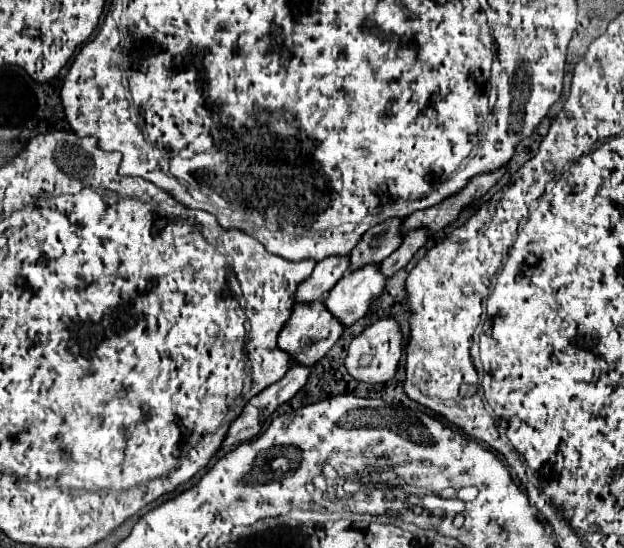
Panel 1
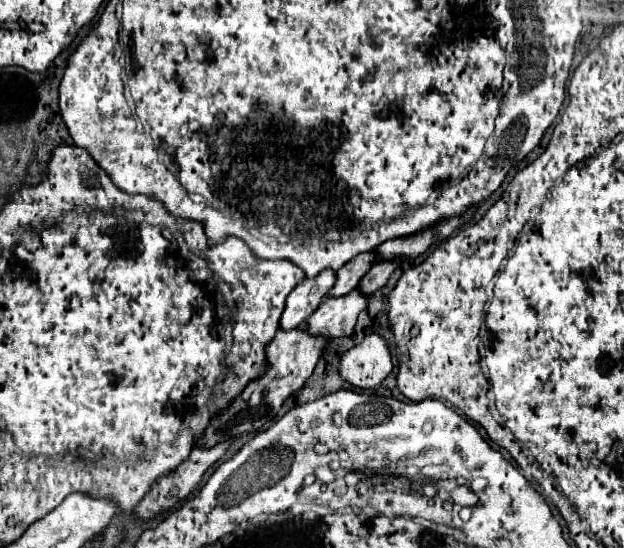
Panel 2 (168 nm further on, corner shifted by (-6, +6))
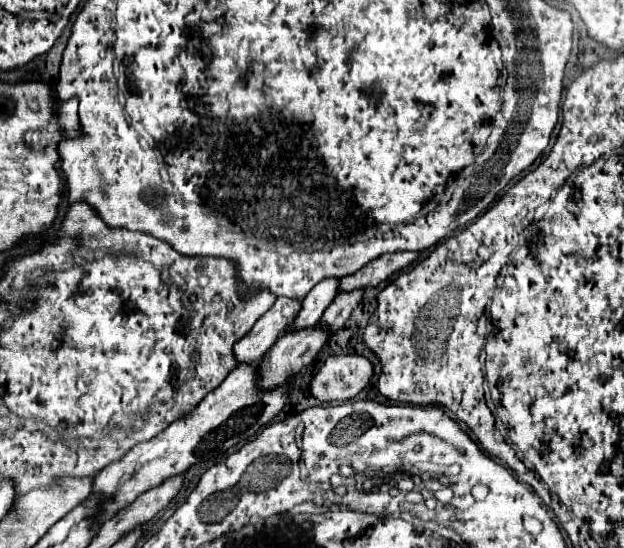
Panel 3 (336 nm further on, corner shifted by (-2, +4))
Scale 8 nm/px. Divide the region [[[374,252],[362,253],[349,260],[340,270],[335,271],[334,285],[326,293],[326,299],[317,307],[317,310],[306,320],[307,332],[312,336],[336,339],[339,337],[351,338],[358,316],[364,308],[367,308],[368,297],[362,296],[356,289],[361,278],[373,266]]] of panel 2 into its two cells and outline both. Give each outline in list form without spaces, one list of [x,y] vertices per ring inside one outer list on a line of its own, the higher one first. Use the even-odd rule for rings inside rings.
[[[374,252],[362,253],[349,260],[340,270],[335,271],[334,285],[326,293],[326,297],[337,299],[337,297],[349,295],[356,290],[361,278],[373,266]]]
[[[357,289],[337,299],[324,299],[306,320],[307,332],[328,340],[351,338],[360,312],[367,308],[367,299]]]

